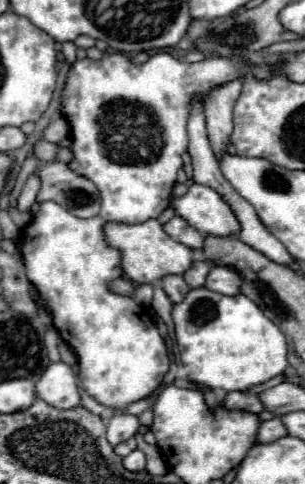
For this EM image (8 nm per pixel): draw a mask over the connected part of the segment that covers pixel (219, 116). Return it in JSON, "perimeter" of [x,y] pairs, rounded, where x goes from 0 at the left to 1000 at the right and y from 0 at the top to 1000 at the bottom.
{"perimeter":[[[757,165],[738,178],[692,186],[672,207],[679,236],[679,281],[692,285],[692,306],[711,331],[744,314],[751,281],[764,273],[764,219],[790,190],[790,165]]]}

